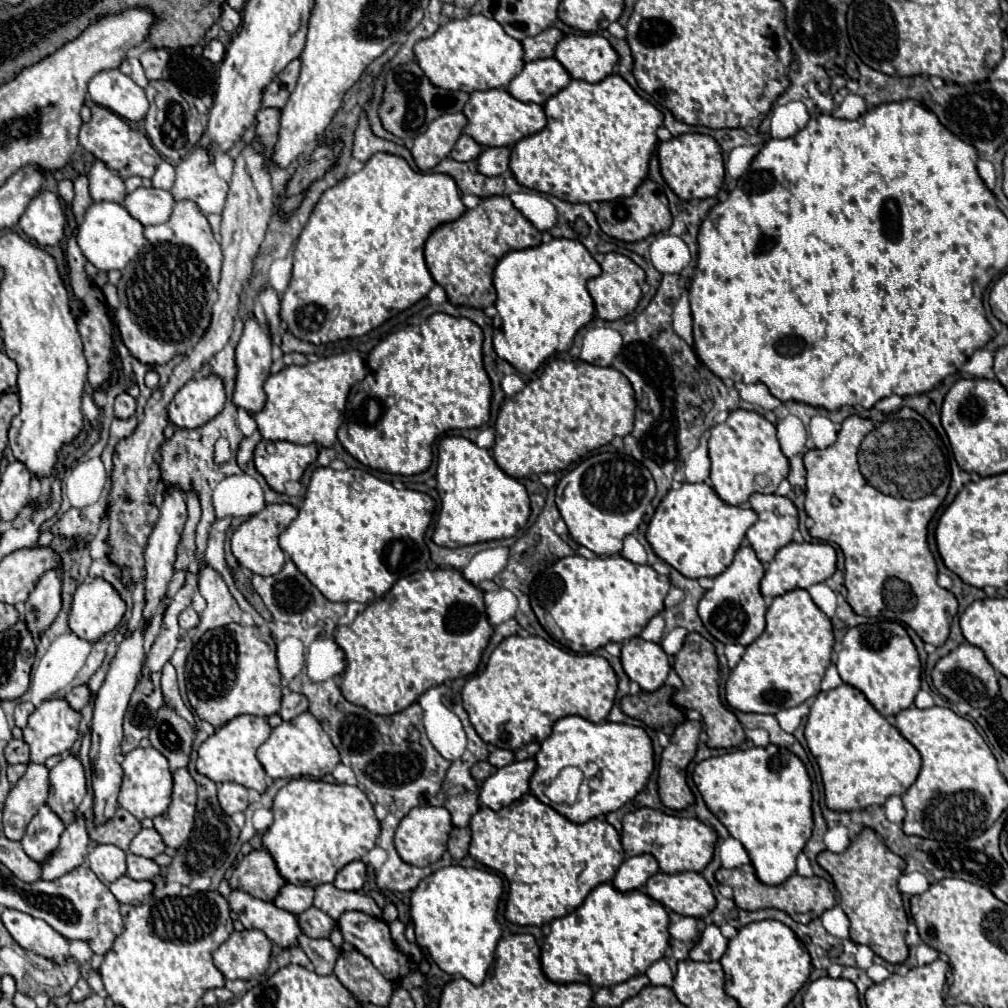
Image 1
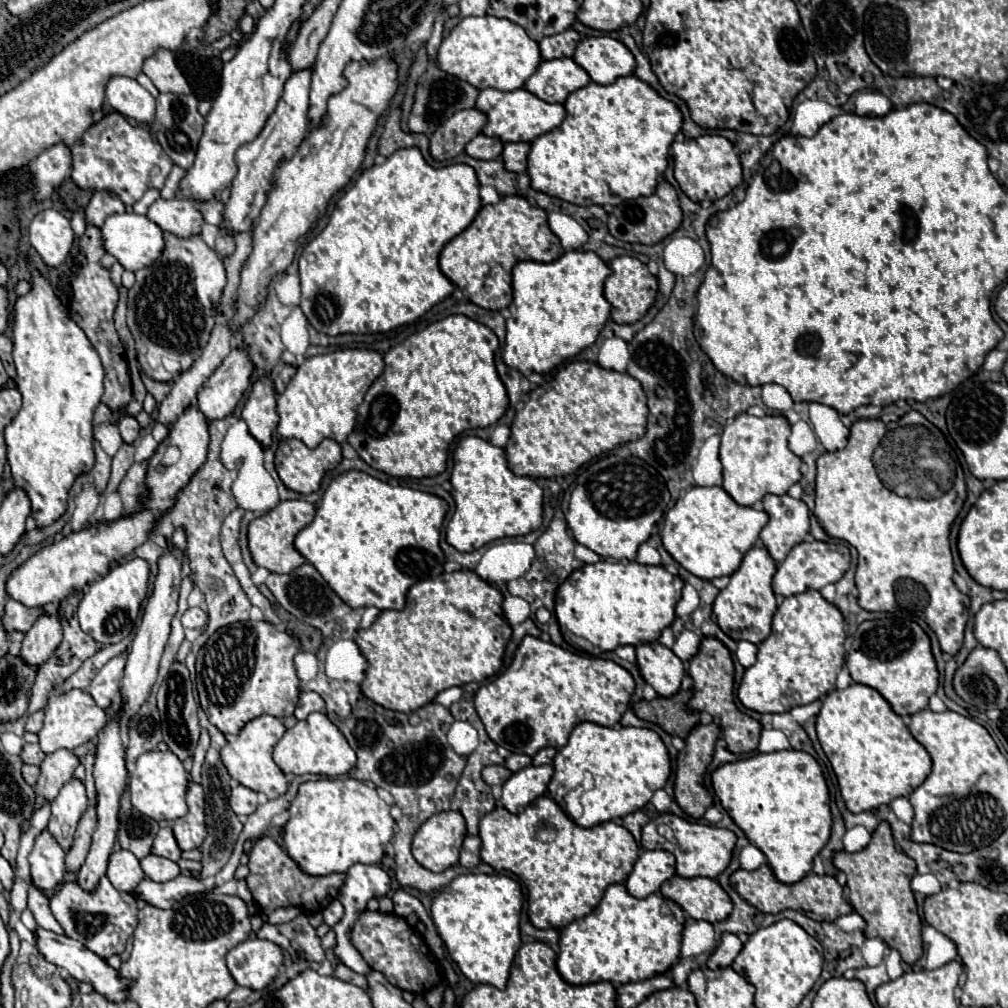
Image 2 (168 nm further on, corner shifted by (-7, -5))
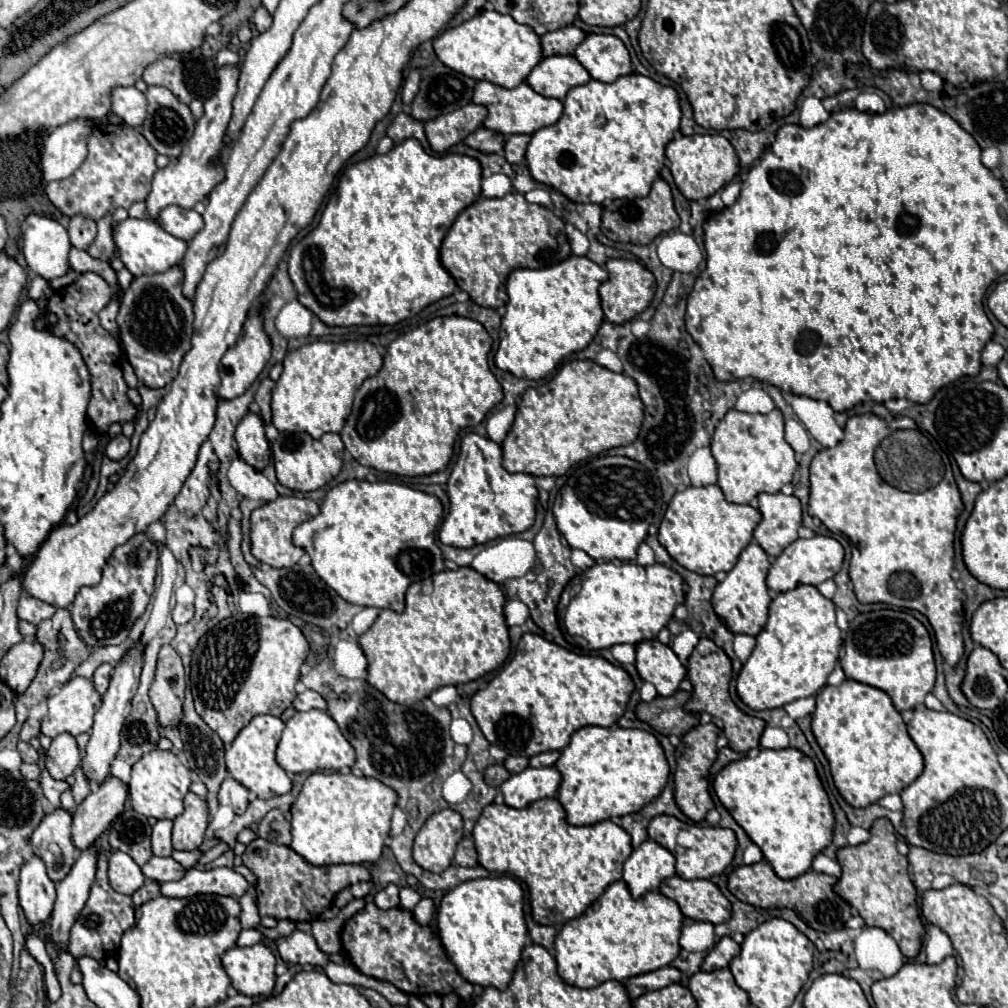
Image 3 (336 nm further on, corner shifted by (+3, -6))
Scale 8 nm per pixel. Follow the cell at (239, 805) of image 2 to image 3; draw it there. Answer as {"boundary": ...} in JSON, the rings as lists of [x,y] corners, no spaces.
{"boundary":[[[226,778],[220,786],[218,802],[230,806],[236,814],[244,814],[246,806],[248,806],[248,796],[250,796],[250,792],[240,782],[236,782],[234,778]]]}

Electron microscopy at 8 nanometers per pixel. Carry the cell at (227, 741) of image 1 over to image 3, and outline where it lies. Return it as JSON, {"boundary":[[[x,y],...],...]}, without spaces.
{"boundary":[[[254,716],[234,738],[234,742],[226,748],[226,768],[232,774],[234,780],[238,780],[242,786],[246,786],[250,792],[254,792],[258,798],[274,798],[290,792],[292,780],[290,776],[278,766],[274,752],[276,744],[280,740],[280,734],[284,730],[284,722],[276,716]]]}

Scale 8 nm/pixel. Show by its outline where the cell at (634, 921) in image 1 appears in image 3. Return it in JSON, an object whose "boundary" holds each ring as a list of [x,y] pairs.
{"boundary":[[[622,880],[612,882],[582,916],[566,922],[558,932],[554,942],[558,974],[570,986],[594,988],[606,980],[622,982],[658,970],[678,956],[680,928],[682,912],[676,902],[656,890],[634,900]]]}

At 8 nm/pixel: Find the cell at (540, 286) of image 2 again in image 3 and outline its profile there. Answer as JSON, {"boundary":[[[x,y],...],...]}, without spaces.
{"boundary":[[[570,256],[548,268],[516,268],[506,290],[508,304],[500,326],[500,346],[494,362],[518,378],[540,380],[568,354],[584,350],[604,320],[598,288],[608,272],[586,256]]]}

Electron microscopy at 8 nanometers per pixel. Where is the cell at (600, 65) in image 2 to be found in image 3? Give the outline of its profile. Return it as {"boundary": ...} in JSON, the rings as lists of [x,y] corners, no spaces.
{"boundary":[[[588,34],[576,48],[574,58],[598,82],[614,82],[632,72],[626,46],[612,34]]]}

